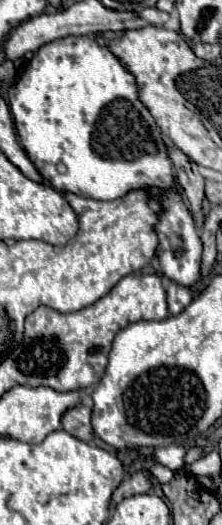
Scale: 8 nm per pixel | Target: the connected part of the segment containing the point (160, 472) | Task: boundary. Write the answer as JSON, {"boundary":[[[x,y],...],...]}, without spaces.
{"boundary":[[[154,464],[154,466],[150,466],[150,468],[148,468],[148,474],[154,476],[158,482],[168,482],[168,480],[172,480],[172,476],[174,476],[174,472],[172,472],[170,468],[162,466],[162,464]]]}

